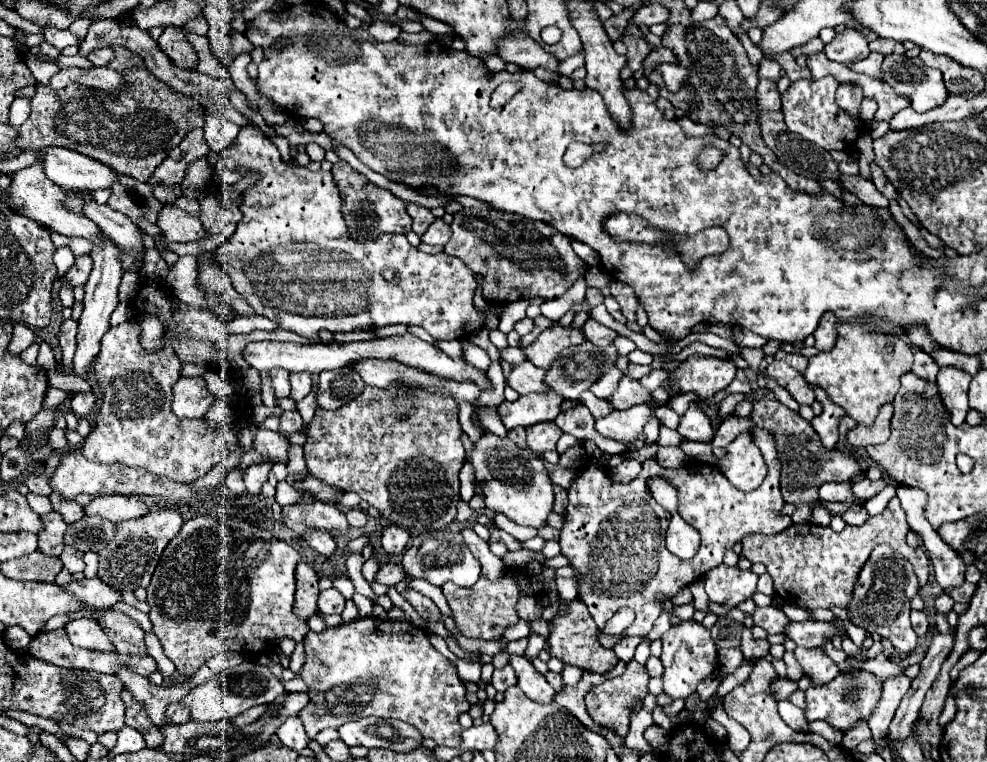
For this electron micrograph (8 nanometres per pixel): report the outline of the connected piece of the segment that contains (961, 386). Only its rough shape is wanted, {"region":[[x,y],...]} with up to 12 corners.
{"region":[[940,368],[940,396],[960,426],[968,414],[970,376]]}

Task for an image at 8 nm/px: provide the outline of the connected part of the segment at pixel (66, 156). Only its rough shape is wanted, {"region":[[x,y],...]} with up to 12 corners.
{"region":[[52,146],[44,172],[60,188],[98,190],[116,172],[80,152]]}

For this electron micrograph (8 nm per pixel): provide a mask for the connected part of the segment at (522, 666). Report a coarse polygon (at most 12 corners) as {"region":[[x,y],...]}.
{"region":[[510,656],[518,686],[536,702],[552,702],[554,688],[528,658]]}

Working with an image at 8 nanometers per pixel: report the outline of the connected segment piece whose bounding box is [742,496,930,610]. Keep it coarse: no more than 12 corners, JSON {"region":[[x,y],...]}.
{"region":[[894,496],[882,514],[842,532],[814,522],[746,536],[786,604],[844,610],[878,544],[910,560],[930,560],[906,544]]}

